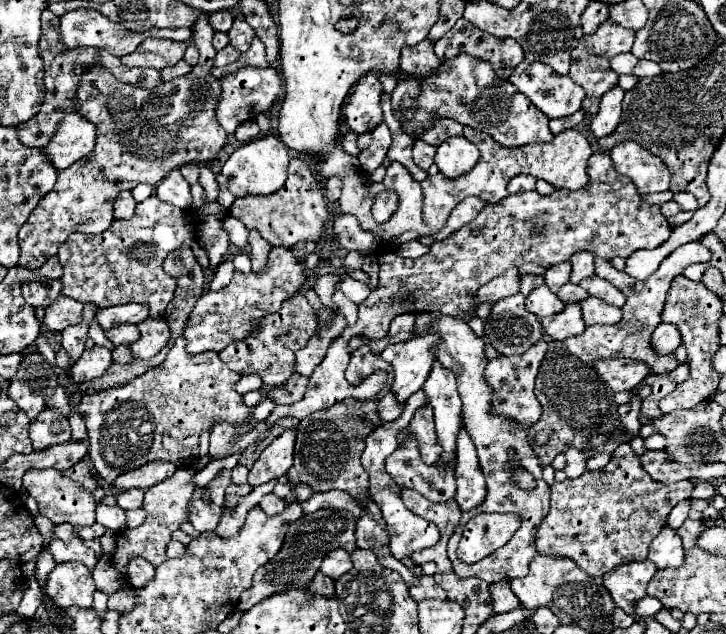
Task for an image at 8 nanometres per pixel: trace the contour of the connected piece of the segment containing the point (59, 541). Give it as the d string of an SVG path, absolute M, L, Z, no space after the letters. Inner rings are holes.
M56 525L56 529L54 529L54 539L52 539L48 551L52 553L52 557L54 557L58 563L80 561L80 563L84 563L90 571L92 571L92 569L96 567L96 563L98 563L94 551L88 549L82 539L74 537L70 525Z

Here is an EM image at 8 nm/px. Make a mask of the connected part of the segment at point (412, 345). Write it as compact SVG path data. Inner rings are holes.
M432 333L416 335L406 343L388 345L380 353L380 357L394 367L392 393L400 405L404 405L412 393L422 389L424 381L428 379L432 363L436 361L434 347L438 341L440 337Z

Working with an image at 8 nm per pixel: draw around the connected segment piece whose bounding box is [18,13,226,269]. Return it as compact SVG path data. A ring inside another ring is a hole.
M206 13L200 15L200 21L196 21L192 31L194 31L192 41L200 51L200 61L194 65L194 69L188 75L172 79L158 87L132 89L132 85L116 81L116 77L112 73L108 73L108 69L104 69L104 67L92 67L82 73L74 109L84 119L88 119L90 123L96 125L96 145L94 145L92 153L88 153L84 159L80 159L78 163L74 163L68 169L58 173L58 181L56 181L56 187L52 189L52 193L48 193L48 197L44 197L44 201L40 201L40 205L36 205L36 209L32 211L28 221L22 225L22 229L18 233L18 241L20 241L20 249L22 249L20 263L18 263L20 267L26 267L26 269L42 267L50 257L54 257L58 253L58 247L74 231L88 233L88 235L106 231L110 227L110 223L114 221L112 205L114 205L116 195L122 189L134 189L138 183L156 185L172 169L178 169L186 163L210 161L224 147L226 133L220 127L220 123L216 121L216 113L214 113L216 97L220 95L220 83L210 73L210 69L214 65L212 59L216 55L216 49L212 47L214 31L208 25Z

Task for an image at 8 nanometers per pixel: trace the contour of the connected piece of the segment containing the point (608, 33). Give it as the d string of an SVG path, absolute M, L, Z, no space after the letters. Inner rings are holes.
M608 19L608 21L604 21L604 23L598 27L596 33L584 35L584 37L580 39L580 43L576 45L576 49L572 51L572 67L570 67L568 77L570 77L574 83L578 83L578 85L584 87L584 91L586 91L586 101L584 101L584 107L582 107L582 109L584 109L586 113L596 115L602 95L604 95L608 89L616 87L618 75L612 73L612 69L610 69L610 59L612 59L614 55L628 53L628 51L632 49L632 43L634 43L634 31L630 31L630 29L626 29L626 27L618 25L618 23L614 23L612 19ZM590 101L592 101L592 107L586 107L586 103L590 103Z

